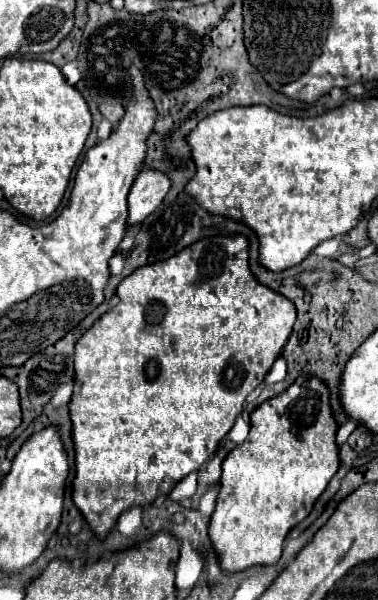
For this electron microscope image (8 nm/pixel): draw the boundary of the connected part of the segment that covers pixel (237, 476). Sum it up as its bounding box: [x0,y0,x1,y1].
[210,376,340,572]

